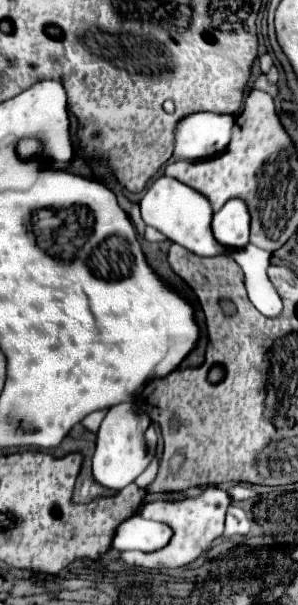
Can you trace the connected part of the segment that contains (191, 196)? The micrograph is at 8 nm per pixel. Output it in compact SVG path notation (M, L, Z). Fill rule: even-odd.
M163 175L151 183L147 193L141 199L141 217L147 225L159 229L167 239L179 243L193 251L208 252L208 256L215 256L225 252L224 247L217 242L211 233L211 217L213 209L205 195L189 189L189 186L180 181ZM189 231L189 233L187 233Z

